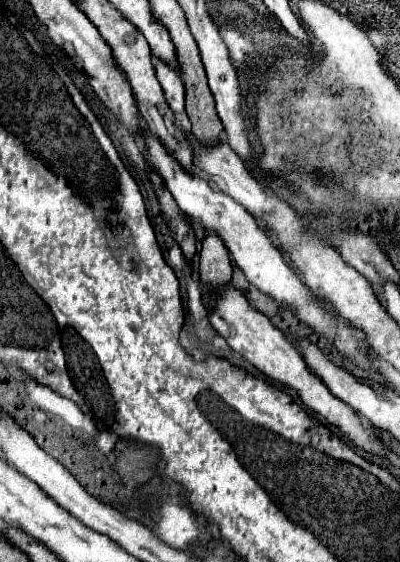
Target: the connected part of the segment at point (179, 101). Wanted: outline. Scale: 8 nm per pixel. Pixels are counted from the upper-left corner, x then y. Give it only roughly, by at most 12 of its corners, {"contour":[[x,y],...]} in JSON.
{"contour":[[155,59],[157,79],[175,113],[185,113],[183,79]]}

